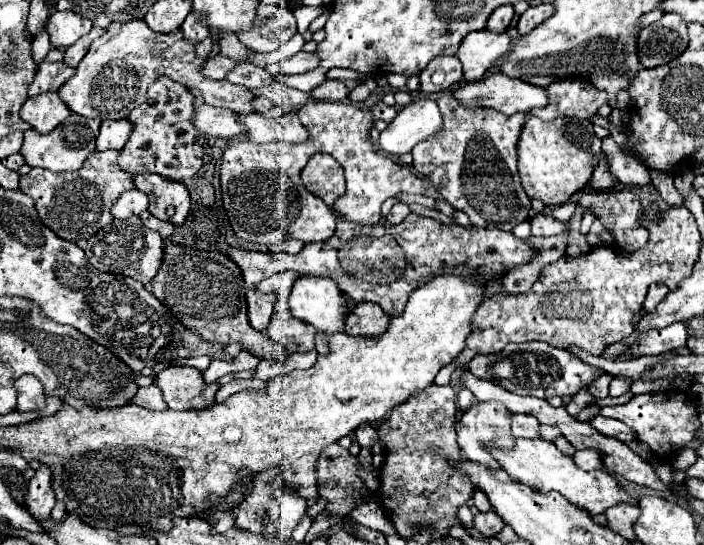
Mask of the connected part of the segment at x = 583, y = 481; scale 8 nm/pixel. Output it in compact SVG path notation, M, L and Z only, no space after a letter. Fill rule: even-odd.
M519 438L519 440L515 440L513 448L491 448L489 452L501 464L501 468L507 470L507 474L511 474L511 478L515 478L515 480L519 480L519 482L523 482L527 486L535 486L541 492L557 490L571 504L587 510L591 516L603 514L611 504L637 502L637 500L629 498L617 486L615 478L607 470L585 472L585 470L577 468L573 458L567 456L567 454L561 454L553 442L545 442L545 440L539 440L539 438L535 438L535 440Z

